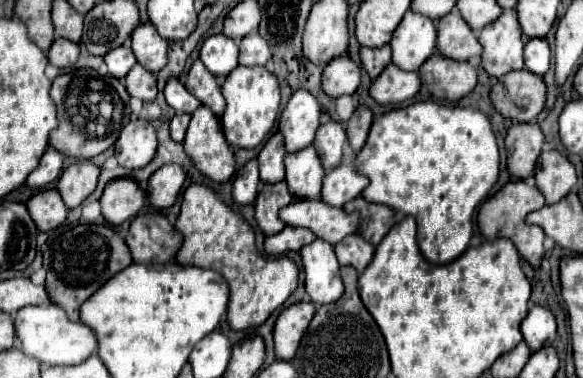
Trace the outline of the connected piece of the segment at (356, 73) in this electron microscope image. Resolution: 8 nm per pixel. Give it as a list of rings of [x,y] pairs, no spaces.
[[[347,55],[345,57],[335,57],[323,71],[321,87],[327,97],[341,97],[341,95],[351,95],[359,87],[361,71],[359,65],[353,63]]]

